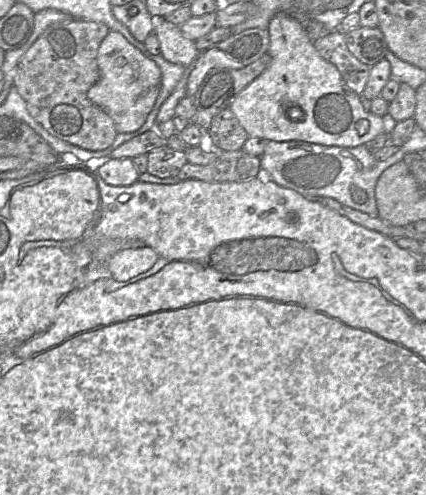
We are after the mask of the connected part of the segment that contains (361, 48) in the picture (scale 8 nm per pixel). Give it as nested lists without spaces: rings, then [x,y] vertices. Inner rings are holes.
[[[358,26],[344,33],[344,39],[349,51],[370,67],[385,59],[386,53],[389,51],[379,27]]]

